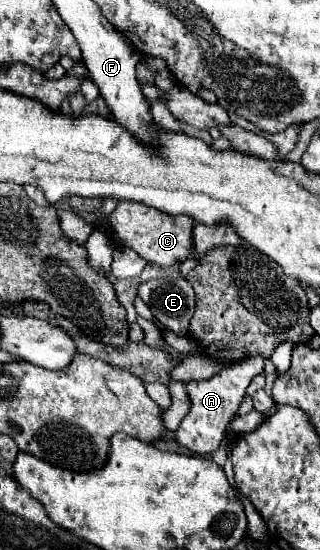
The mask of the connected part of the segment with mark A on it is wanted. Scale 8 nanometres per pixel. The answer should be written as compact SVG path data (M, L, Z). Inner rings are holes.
M254 355L254 357L246 357L238 363L232 363L230 367L226 367L224 371L220 371L218 375L214 375L212 379L204 379L204 381L188 381L186 383L186 391L188 391L188 399L190 399L190 411L188 415L182 419L180 427L176 429L176 443L184 449L188 449L194 455L200 457L210 457L210 453L214 453L228 429L228 423L232 421L232 417L236 415L244 395L246 395L246 387L250 385L250 381L260 375L264 371L264 363L266 359L274 357L262 357L262 355Z

